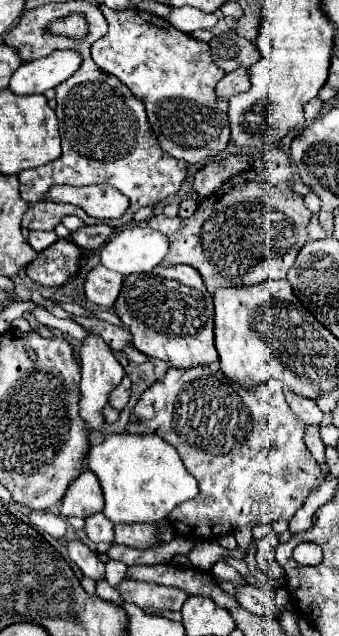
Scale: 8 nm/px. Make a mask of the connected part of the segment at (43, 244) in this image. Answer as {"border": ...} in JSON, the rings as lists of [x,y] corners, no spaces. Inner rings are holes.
{"border":[[[30,232],[30,234],[28,234],[28,244],[30,244],[36,252],[42,252],[44,248],[52,246],[56,240],[58,240],[56,232]]]}

